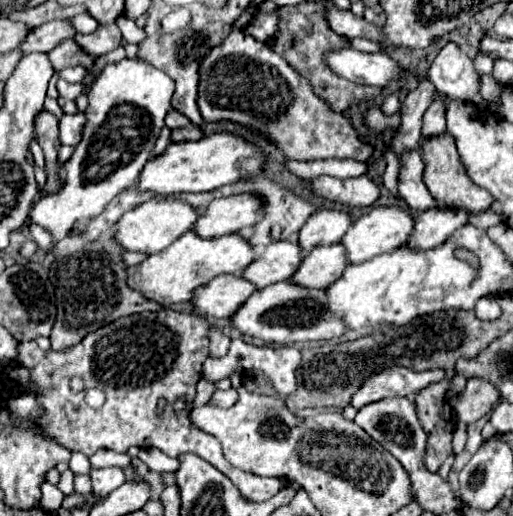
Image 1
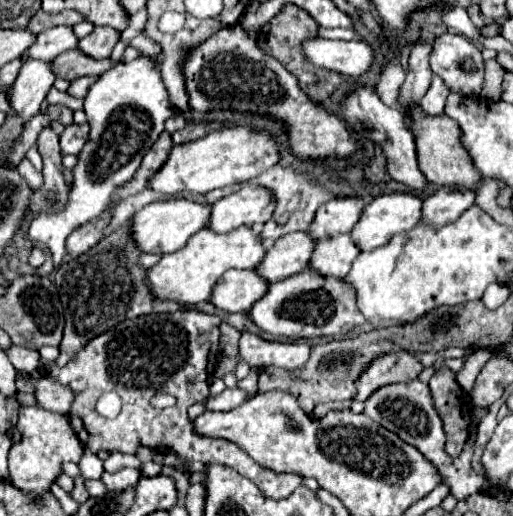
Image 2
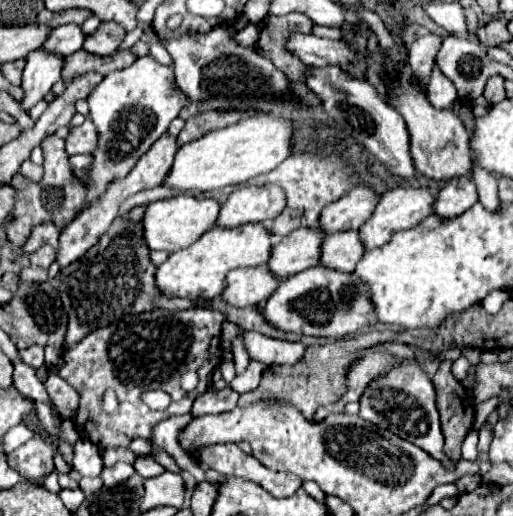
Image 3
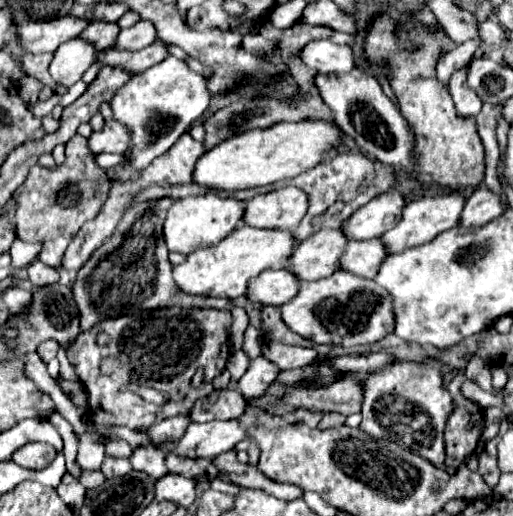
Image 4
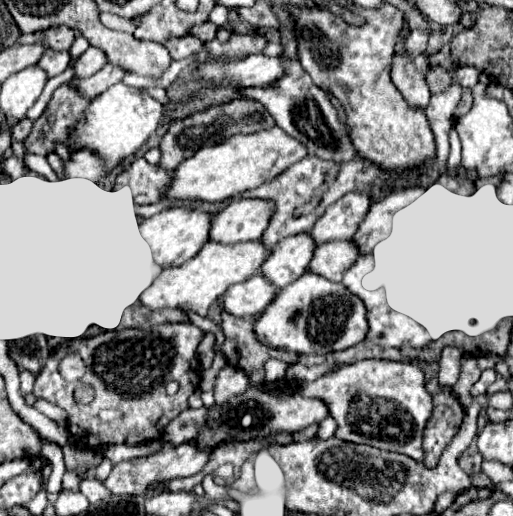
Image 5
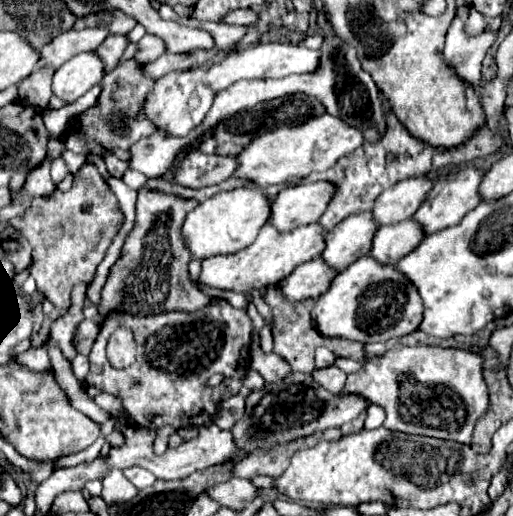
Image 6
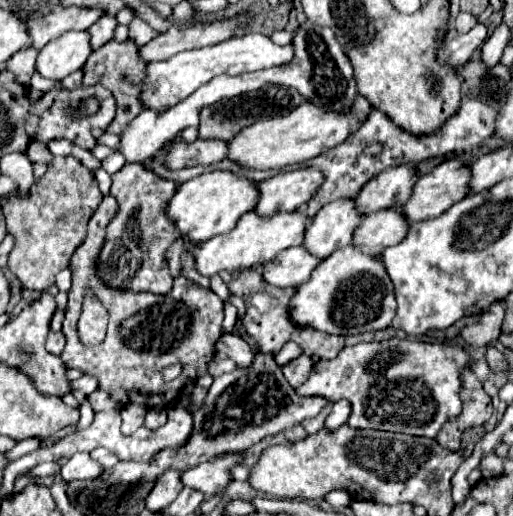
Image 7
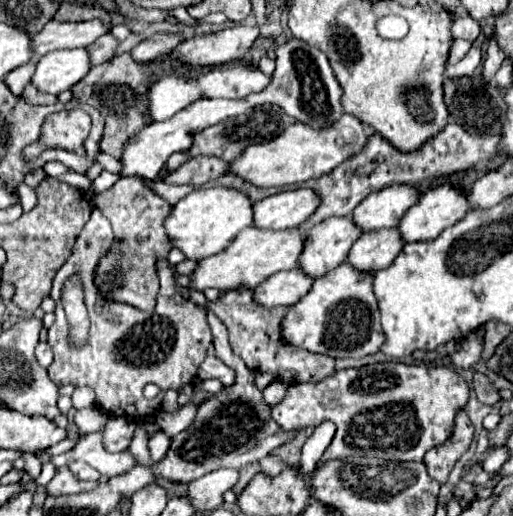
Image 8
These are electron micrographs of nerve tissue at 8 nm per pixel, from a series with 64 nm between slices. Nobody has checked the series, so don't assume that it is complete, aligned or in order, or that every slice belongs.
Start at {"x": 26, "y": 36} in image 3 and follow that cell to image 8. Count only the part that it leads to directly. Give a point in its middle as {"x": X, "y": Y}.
{"x": 56, "y": 35}

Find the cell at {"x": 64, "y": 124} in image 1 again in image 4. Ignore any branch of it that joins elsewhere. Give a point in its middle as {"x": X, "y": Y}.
{"x": 115, "y": 138}

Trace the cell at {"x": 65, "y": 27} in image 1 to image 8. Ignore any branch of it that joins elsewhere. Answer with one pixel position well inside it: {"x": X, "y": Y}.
{"x": 106, "y": 47}

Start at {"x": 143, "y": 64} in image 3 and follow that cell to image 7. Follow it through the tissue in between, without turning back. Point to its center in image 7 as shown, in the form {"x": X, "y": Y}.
{"x": 167, "y": 83}

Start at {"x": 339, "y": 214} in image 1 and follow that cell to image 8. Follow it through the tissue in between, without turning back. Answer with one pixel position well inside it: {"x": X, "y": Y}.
{"x": 382, "y": 210}

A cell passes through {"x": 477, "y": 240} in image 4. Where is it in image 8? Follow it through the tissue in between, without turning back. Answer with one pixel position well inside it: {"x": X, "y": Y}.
{"x": 438, "y": 291}

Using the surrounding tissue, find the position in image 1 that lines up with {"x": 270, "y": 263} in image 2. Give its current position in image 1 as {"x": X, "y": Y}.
{"x": 266, "y": 266}

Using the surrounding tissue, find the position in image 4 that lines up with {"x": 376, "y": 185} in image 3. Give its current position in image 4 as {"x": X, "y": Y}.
{"x": 393, "y": 197}

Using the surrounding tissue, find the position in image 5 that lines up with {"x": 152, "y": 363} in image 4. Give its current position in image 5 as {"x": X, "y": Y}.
{"x": 125, "y": 388}

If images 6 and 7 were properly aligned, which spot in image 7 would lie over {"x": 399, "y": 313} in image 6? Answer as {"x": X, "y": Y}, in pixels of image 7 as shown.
{"x": 370, "y": 308}

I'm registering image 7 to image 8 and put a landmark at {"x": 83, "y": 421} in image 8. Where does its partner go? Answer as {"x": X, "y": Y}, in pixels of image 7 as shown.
{"x": 101, "y": 402}

